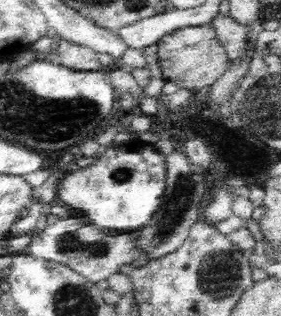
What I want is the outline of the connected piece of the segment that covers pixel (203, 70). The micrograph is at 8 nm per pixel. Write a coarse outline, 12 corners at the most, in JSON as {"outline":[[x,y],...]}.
{"outline":[[177,29],[157,41],[165,82],[212,85],[229,63],[212,29]]}

